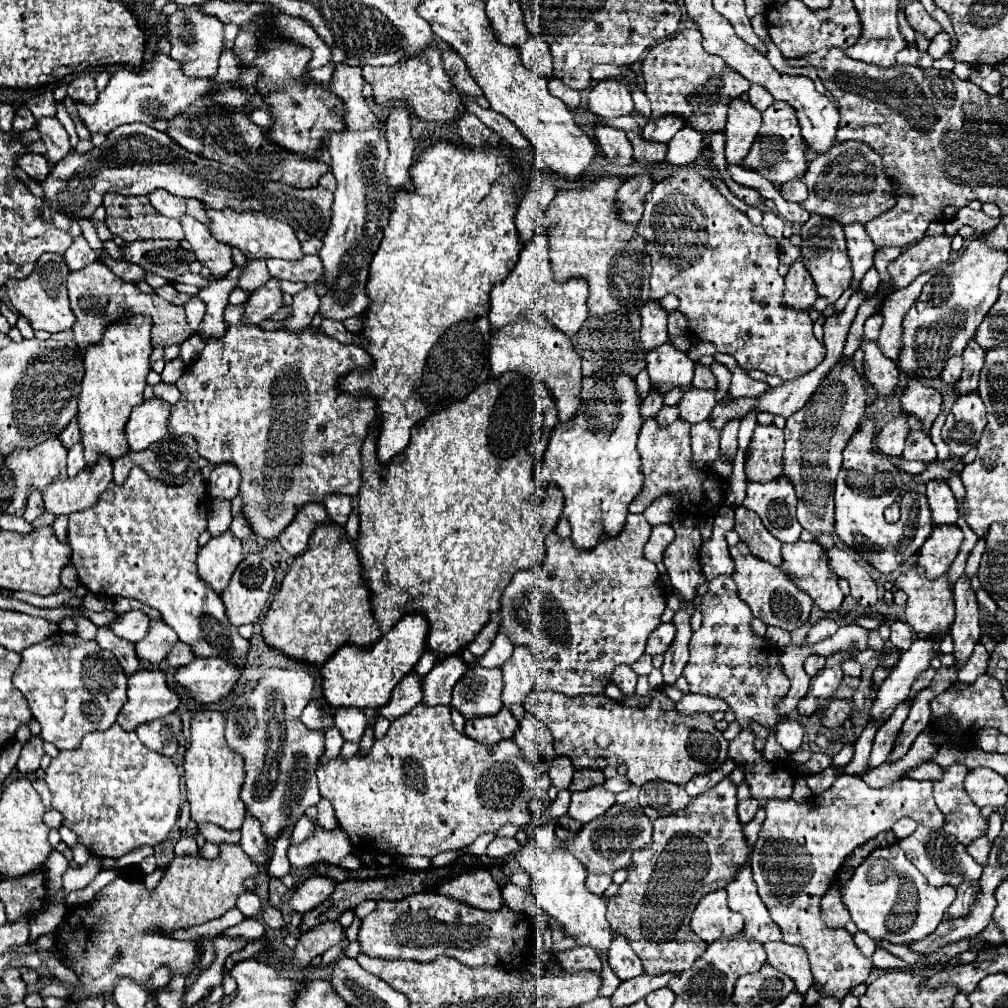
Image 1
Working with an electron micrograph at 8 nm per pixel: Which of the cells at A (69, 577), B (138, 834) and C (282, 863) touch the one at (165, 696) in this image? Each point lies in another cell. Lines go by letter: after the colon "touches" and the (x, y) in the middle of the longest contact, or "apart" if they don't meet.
A: apart
B: touches (123, 728)
C: apart

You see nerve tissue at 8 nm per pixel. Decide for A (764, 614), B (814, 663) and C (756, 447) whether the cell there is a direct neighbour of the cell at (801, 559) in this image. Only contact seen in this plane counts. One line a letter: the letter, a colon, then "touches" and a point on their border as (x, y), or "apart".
A: touches (795, 584)
B: apart
C: apart

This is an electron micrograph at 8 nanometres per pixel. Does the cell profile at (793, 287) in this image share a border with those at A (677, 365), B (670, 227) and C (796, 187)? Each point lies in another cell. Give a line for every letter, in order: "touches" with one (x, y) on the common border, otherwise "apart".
A: apart
B: touches (783, 302)
C: apart

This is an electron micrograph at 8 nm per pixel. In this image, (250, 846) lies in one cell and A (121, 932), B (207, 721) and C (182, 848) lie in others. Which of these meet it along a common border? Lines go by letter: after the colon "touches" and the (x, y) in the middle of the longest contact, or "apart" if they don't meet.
A: touches (249, 858)
B: touches (243, 821)
C: apart

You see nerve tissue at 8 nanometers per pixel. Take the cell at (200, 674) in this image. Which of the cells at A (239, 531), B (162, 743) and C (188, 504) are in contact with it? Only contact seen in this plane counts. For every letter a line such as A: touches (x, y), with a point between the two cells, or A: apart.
A: apart
B: apart
C: touches (220, 657)

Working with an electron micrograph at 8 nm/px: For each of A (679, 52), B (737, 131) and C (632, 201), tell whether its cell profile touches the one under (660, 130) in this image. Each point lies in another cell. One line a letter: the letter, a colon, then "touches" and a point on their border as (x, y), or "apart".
A: touches (670, 115)
B: apart
C: apart

